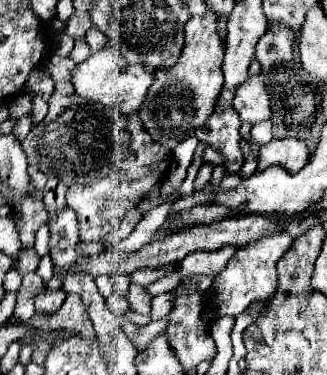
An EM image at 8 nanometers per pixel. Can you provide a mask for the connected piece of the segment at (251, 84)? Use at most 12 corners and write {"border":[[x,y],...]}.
{"border":[[249,77],[241,95],[241,121],[271,119],[263,77]]}

